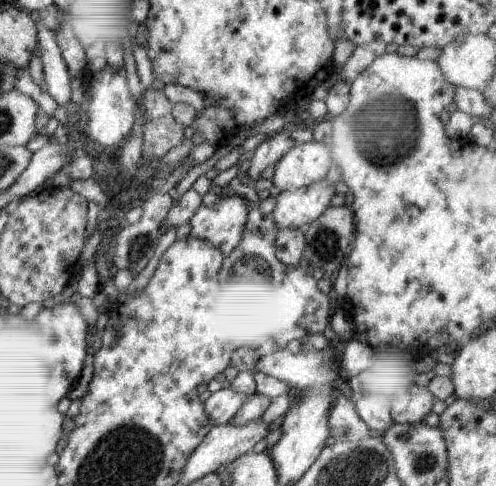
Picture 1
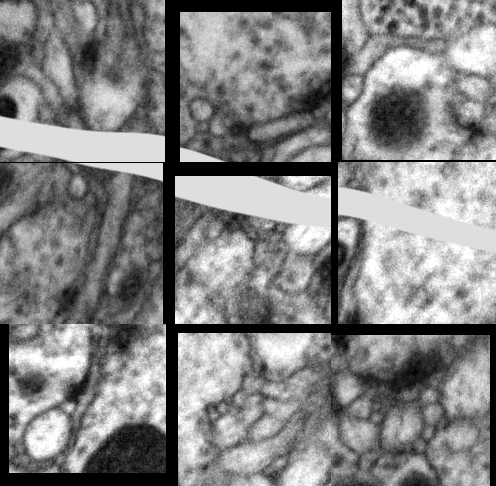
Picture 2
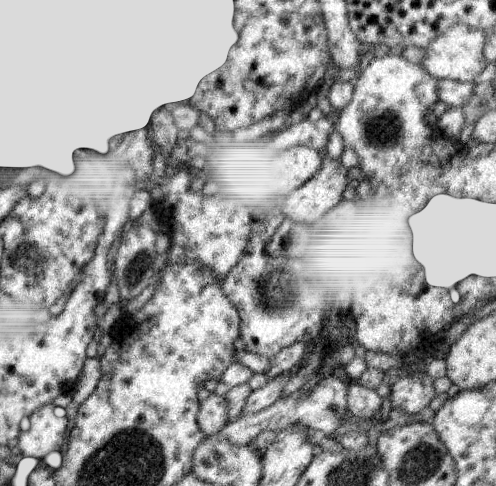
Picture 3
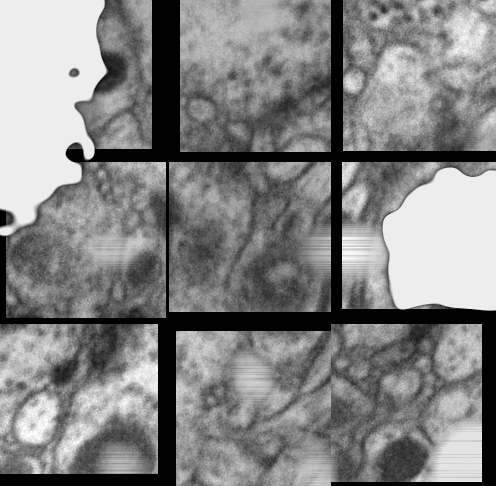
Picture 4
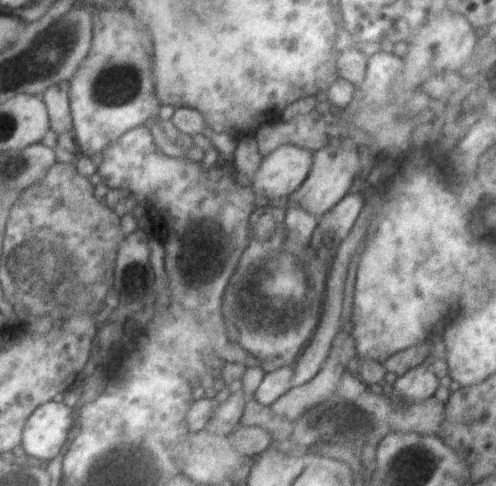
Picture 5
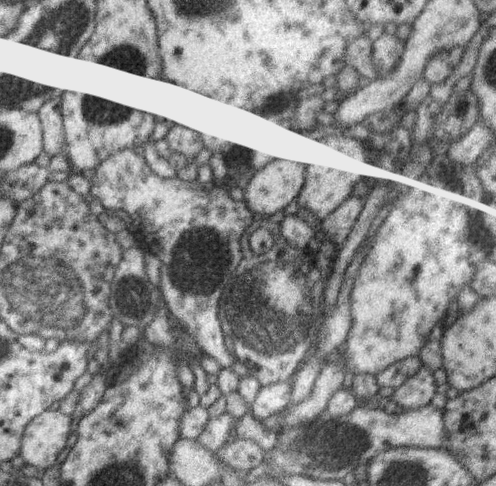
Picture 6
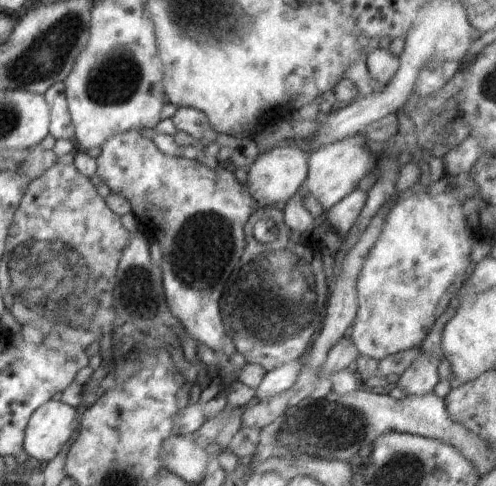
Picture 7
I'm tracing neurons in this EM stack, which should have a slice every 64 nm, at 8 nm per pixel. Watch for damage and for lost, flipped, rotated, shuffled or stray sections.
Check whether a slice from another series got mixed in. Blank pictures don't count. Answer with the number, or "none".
none

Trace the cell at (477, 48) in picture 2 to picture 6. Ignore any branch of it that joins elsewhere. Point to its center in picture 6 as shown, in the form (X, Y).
(449, 20)

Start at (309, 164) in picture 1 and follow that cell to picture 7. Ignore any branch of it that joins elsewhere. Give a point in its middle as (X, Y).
(274, 176)

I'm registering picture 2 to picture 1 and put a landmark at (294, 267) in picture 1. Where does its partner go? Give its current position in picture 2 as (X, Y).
(300, 298)

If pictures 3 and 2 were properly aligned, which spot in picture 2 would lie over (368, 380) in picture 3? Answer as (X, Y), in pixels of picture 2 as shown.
(358, 409)

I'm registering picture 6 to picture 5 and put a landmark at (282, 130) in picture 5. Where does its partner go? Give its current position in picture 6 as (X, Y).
(286, 117)

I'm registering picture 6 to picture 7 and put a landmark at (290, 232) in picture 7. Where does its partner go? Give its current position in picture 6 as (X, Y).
(286, 244)

